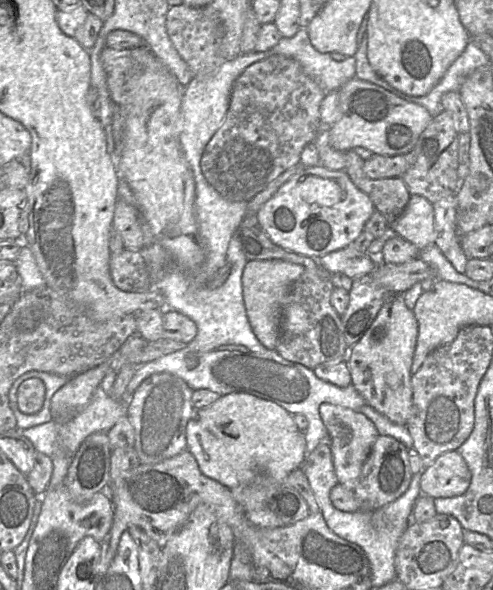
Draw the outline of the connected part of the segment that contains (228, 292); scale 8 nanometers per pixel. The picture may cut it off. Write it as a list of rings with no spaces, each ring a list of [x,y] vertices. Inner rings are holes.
[[[238,232],[232,237],[227,253],[230,274],[225,283],[217,289],[197,288],[203,284],[192,284],[193,274],[185,274],[177,267],[169,271],[155,286],[150,289],[160,291],[165,305],[170,311],[177,311],[192,319],[197,325],[196,337],[178,351],[165,355],[157,360],[138,366],[132,380],[128,384],[129,396],[128,417],[135,432],[135,450],[142,464],[155,464],[174,457],[187,449],[186,427],[195,412],[192,405],[192,394],[198,389],[209,389],[220,396],[230,393],[247,393],[276,403],[288,413],[303,414],[308,419],[306,429],[305,460],[317,445],[328,437],[327,429],[320,416],[323,403],[343,406],[364,414],[375,426],[379,435],[391,436],[403,443],[408,449],[413,448],[413,439],[406,425],[392,422],[388,417],[367,405],[351,383],[347,387],[339,387],[318,378],[314,370],[306,366],[284,359],[277,350],[264,347],[257,339],[250,325],[242,291],[242,276],[248,259],[246,258]]]

